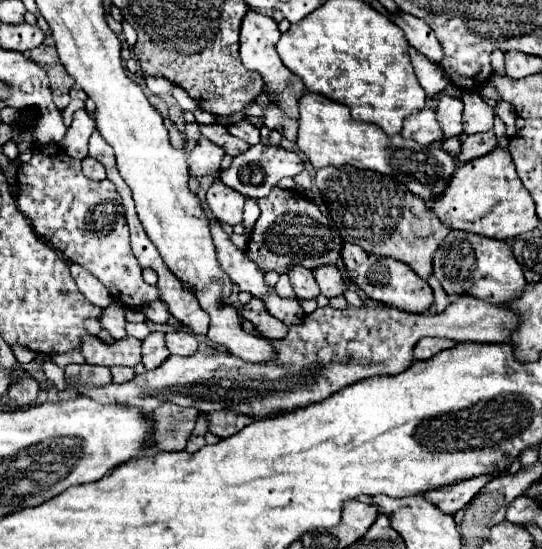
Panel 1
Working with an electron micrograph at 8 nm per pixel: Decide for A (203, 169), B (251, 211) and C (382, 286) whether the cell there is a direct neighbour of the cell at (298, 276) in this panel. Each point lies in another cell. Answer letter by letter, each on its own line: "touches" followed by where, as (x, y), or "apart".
A: apart
B: apart
C: apart

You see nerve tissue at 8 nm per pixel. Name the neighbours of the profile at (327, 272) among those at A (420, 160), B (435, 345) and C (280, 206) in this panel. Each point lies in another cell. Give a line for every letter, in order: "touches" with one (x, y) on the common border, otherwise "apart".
A: apart
B: apart
C: touches (323, 264)

